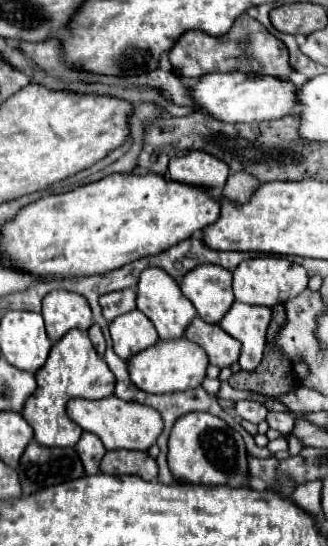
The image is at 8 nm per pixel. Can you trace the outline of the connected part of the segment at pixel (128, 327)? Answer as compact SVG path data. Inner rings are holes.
M137 309L117 317L109 325L109 331L111 331L115 353L125 361L131 355L155 345L159 339L153 323Z

